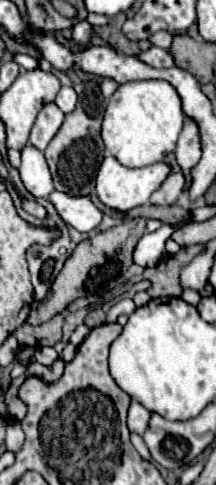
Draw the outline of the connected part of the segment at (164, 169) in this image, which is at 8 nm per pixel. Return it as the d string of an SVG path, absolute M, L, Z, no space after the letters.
M107 155L95 177L95 193L101 199L101 203L105 203L107 207L115 211L129 211L137 205L149 203L151 193L167 179L167 173L169 173L169 165L165 163L155 163L155 165L141 167L141 169L129 169L121 165L113 155Z

